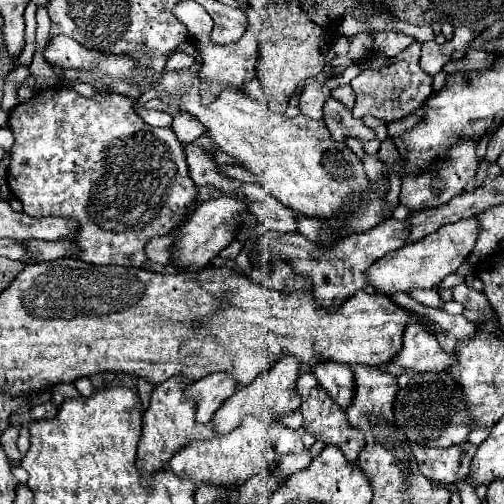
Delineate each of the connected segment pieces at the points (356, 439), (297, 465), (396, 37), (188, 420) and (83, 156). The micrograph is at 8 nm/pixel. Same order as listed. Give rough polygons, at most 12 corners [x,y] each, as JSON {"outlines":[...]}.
{"outlines":[[[312,372],[300,374],[304,428],[354,462],[362,430],[322,390]],[[310,450],[282,456],[278,464],[278,480],[306,468],[312,460]],[[396,30],[370,32],[374,50],[398,56],[414,38]],[[178,376],[158,384],[142,418],[144,478],[186,442],[214,436]],[[44,88],[8,116],[8,188],[144,268],[196,198],[172,128]]]}

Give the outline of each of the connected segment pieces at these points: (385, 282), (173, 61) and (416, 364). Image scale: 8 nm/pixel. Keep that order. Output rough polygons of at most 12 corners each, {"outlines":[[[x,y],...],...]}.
{"outlines":[[[476,216],[444,224],[368,270],[382,294],[434,288],[476,246]],[[174,52],[166,70],[182,70],[194,64],[194,56]],[[422,322],[404,330],[394,362],[412,372],[442,372],[456,354],[442,350]]]}

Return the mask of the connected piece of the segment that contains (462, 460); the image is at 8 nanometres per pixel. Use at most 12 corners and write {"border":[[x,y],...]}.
{"border":[[411,443],[426,478],[446,486],[470,478],[476,446]]}

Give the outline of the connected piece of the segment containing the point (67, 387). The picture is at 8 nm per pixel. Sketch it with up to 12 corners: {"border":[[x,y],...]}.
{"border":[[56,384],[52,402],[60,406],[66,398],[78,396],[74,384]]}

